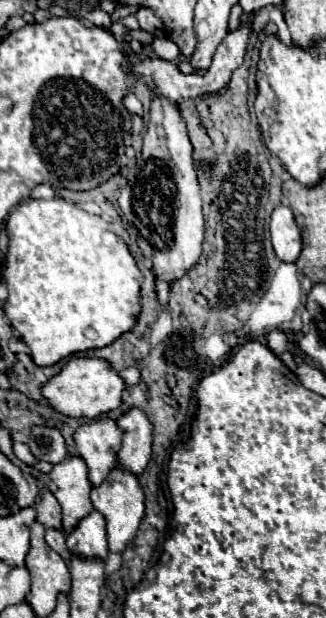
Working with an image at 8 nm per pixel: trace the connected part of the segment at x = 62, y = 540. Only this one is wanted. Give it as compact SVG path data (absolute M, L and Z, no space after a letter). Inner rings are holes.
M48 528L48 530L46 530L46 542L48 542L48 546L50 546L52 550L56 550L64 560L70 558L70 554L68 554L68 550L66 550L66 536L64 536L60 530Z

